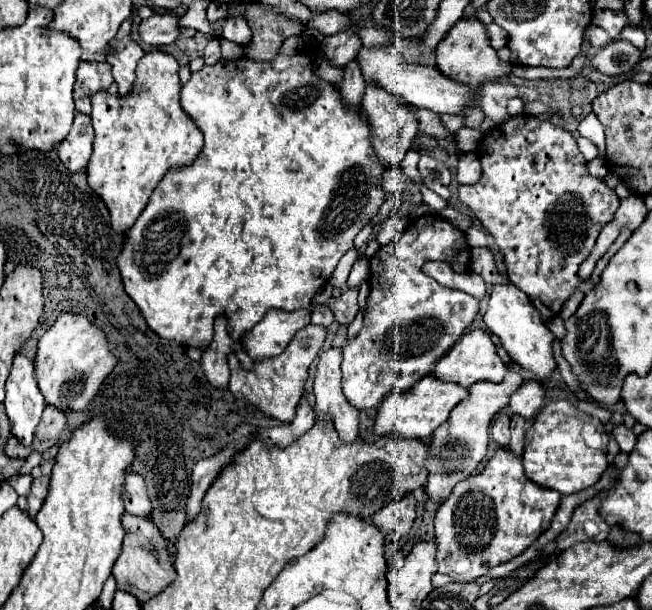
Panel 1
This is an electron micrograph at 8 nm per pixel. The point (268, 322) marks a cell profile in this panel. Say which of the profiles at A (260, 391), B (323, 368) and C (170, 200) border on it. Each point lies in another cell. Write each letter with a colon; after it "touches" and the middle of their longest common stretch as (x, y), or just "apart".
A: touches (285, 348)
B: apart
C: touches (268, 311)

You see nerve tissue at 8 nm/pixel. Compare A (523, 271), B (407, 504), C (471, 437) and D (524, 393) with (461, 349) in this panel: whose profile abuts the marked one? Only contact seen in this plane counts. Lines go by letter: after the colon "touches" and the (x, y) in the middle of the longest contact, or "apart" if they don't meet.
A: apart
B: apart
C: touches (490, 380)
D: apart

